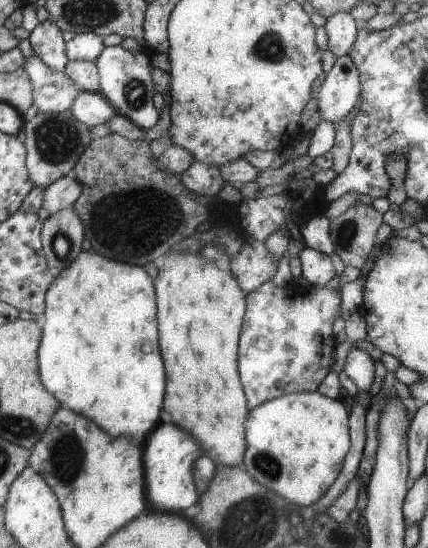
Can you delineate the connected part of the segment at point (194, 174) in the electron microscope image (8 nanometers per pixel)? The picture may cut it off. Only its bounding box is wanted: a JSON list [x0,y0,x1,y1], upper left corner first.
[181,161,225,197]

